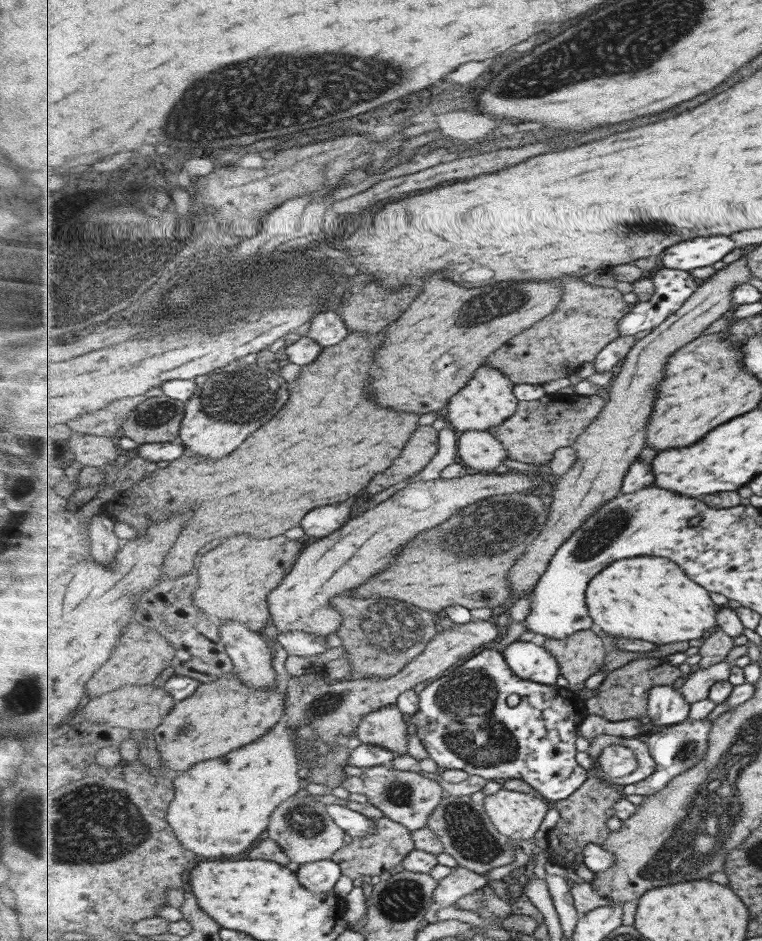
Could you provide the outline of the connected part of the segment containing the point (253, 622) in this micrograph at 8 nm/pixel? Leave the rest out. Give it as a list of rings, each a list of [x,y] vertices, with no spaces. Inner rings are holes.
[[[243,534],[225,540],[201,560],[201,584],[193,595],[195,604],[208,621],[216,621],[220,627],[225,622],[237,621],[253,632],[262,632],[263,627],[271,624],[269,593],[293,570],[301,550],[301,540],[293,542],[285,536],[255,540]]]

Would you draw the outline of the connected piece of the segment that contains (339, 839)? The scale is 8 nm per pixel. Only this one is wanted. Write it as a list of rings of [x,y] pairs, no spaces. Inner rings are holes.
[[[300,792],[281,803],[269,824],[267,838],[287,853],[294,867],[331,859],[337,850],[345,846],[346,833],[329,815],[329,802],[325,802],[325,798],[311,797],[306,792]]]

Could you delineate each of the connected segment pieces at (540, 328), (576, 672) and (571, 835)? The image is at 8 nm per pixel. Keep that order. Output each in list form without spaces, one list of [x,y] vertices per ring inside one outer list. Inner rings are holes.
[[[572,275],[564,276],[559,281],[563,282],[565,288],[564,298],[555,312],[506,342],[486,362],[487,367],[507,374],[515,385],[543,385],[560,378],[569,378],[585,362],[594,363],[611,342],[622,337],[620,322],[633,308],[623,300],[623,294],[619,290],[615,287],[590,285]]]
[[[591,630],[571,634],[565,640],[545,636],[543,646],[557,658],[562,676],[575,692],[581,692],[585,682],[604,668],[609,651],[605,648],[607,644],[603,638]]]
[[[594,772],[583,786],[572,797],[565,801],[557,801],[555,809],[562,815],[562,820],[547,835],[549,844],[548,859],[560,867],[571,871],[577,870],[577,866],[585,863],[585,849],[588,845],[601,845],[609,839],[612,834],[607,826],[609,818],[616,816],[616,803],[626,798],[623,786],[614,786],[601,780],[601,774]]]

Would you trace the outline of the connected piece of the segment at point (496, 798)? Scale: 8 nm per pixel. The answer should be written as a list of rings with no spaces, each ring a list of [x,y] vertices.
[[[505,788],[486,797],[483,803],[501,835],[515,841],[534,839],[540,833],[541,826],[544,825],[544,821],[550,812],[549,804],[541,798],[535,798],[533,793],[527,794],[526,792]]]

